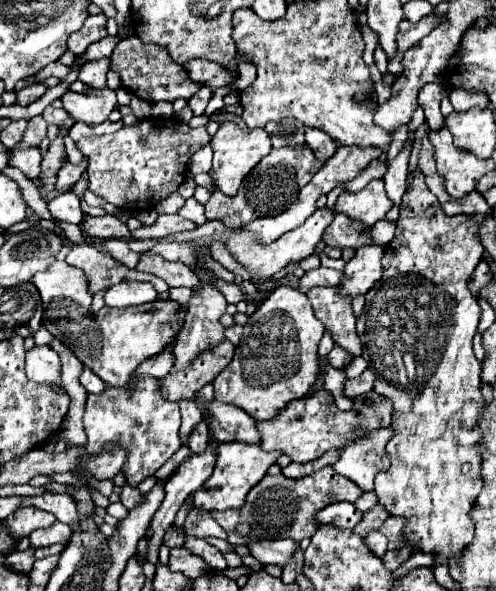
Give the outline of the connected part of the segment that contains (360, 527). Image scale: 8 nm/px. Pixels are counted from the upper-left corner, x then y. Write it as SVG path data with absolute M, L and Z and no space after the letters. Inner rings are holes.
M376 504L376 508L374 508L374 510L370 510L370 512L366 512L366 514L362 516L360 524L356 524L354 534L358 534L360 538L366 538L366 536L368 536L368 532L378 530L378 528L380 528L380 524L382 524L386 518L388 518L388 512L384 512L384 508L380 508L380 506Z

